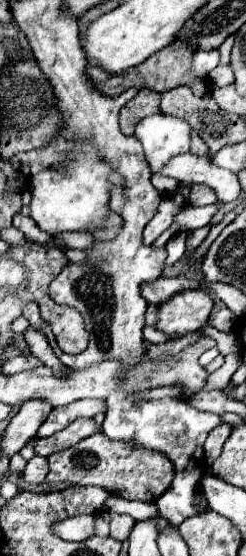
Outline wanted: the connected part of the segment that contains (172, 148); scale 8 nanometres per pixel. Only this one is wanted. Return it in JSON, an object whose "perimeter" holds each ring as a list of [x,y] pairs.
{"perimeter":[[[151,115],[135,127],[135,137],[143,143],[147,163],[159,171],[171,157],[189,151],[189,123],[173,115]]]}

